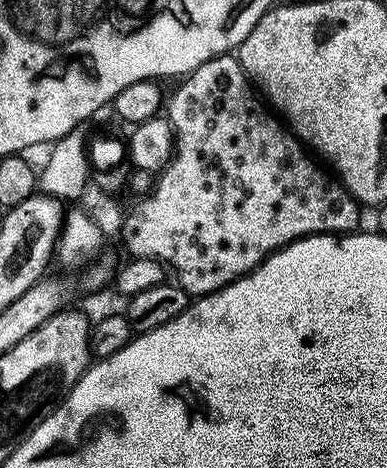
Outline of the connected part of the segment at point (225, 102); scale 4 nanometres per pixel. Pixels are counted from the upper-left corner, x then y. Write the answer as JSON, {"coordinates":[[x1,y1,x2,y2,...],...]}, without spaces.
{"coordinates":[[232,53,221,54,218,58,207,60,202,66,192,70,182,82,185,83,170,98,169,95,167,98,167,114,169,110,167,121,173,128,175,153,158,173,162,174,158,176,153,191,133,211,128,211,124,215,124,222,119,233,120,240,125,241,125,246,130,250,129,254,134,259,157,259,170,271,173,269,174,276,172,275,172,277,175,279,176,285,182,286,194,299,199,299,205,297,206,294,214,294,215,291,222,290,230,282,244,278,250,270,261,265,266,256,283,249,284,246,291,245,292,242,298,242,300,238,309,238,313,234,347,234,358,229,357,221,360,220,363,210,357,199,341,185,332,173,326,172,324,174,309,159,311,157,310,151,302,145,297,135,287,128,286,123,276,113,270,112,268,109,265,111,261,107,262,99,255,93,245,71,241,69,241,63]]}

